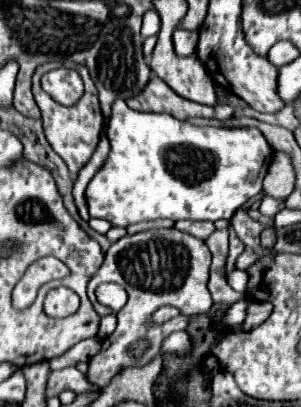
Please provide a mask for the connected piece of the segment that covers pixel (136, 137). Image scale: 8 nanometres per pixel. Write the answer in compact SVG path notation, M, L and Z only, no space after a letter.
M116 100L112 116L106 128L110 140L110 156L104 166L92 178L86 190L86 200L92 218L104 218L112 226L128 228L130 224L144 220L218 220L230 218L244 202L262 190L262 180L268 172L272 150L256 128L210 128L192 126L180 122L170 114L148 114L126 106L124 100Z

